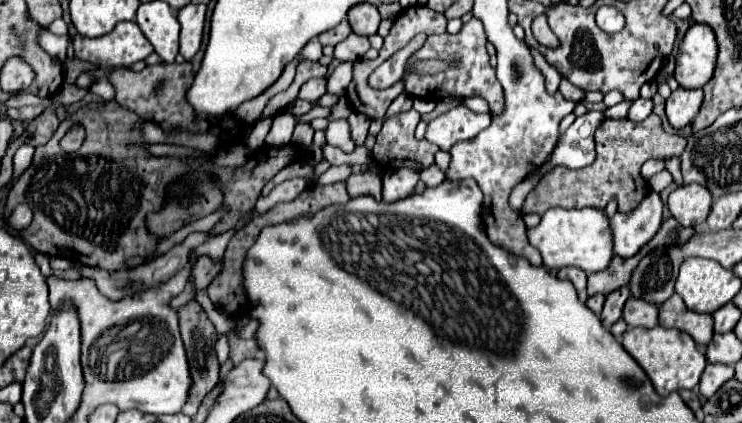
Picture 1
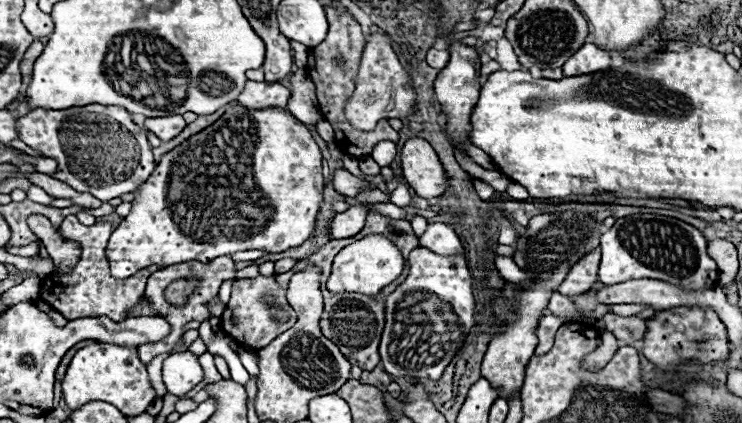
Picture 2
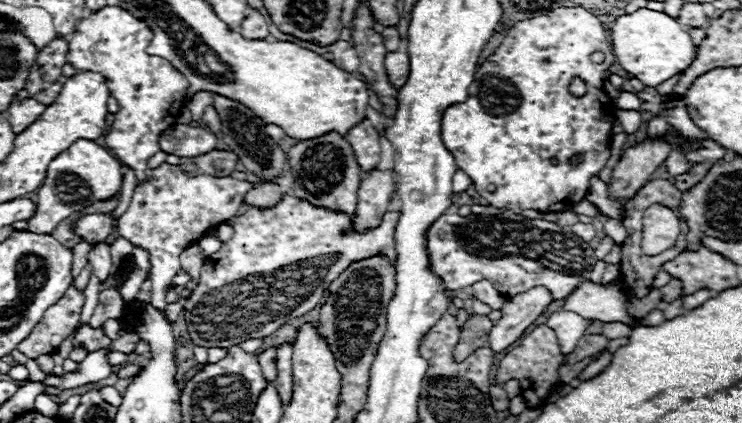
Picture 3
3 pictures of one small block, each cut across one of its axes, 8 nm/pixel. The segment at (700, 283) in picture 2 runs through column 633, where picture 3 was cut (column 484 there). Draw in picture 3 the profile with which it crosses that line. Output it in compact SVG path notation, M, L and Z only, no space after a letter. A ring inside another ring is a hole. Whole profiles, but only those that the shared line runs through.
M510 210L498 216L442 214L428 228L426 252L430 260L430 270L436 270L436 274L444 278L446 288L458 290L472 286L480 280L490 280L496 290L506 298L512 298L534 286L546 286L556 300L566 298L574 288L578 288L586 280L586 268L590 272L594 266L594 250L580 236L570 232L570 228L558 226L556 222L548 220L528 220L522 214L514 214Z

